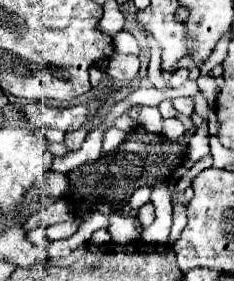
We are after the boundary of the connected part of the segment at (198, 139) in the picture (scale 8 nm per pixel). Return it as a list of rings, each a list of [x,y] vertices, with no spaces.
[[[207,125],[197,129],[197,133],[191,137],[189,147],[187,147],[187,167],[193,167],[201,157],[209,153],[209,141],[207,141]]]

